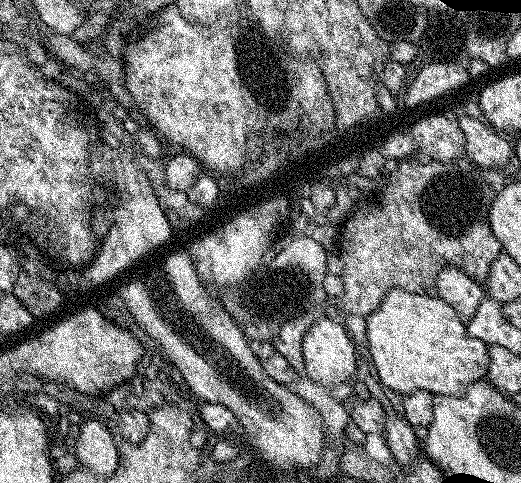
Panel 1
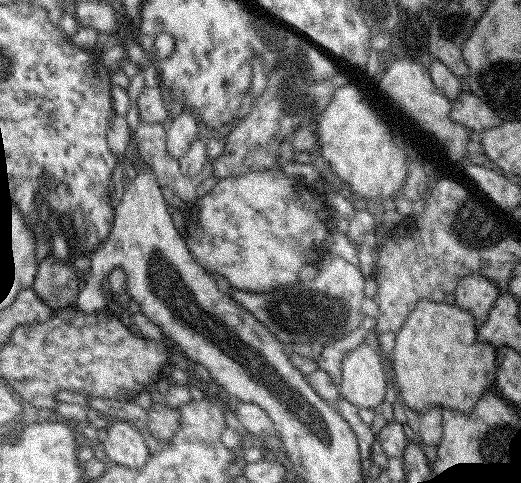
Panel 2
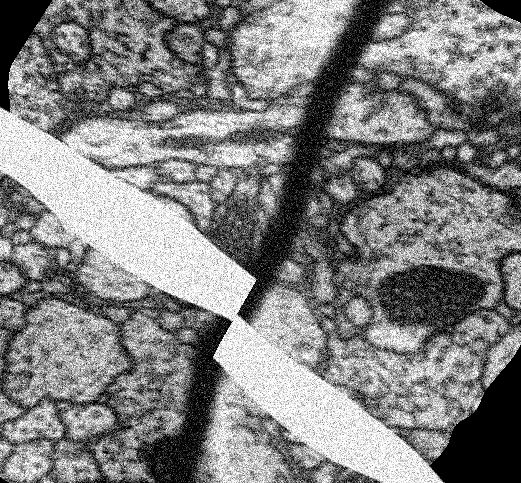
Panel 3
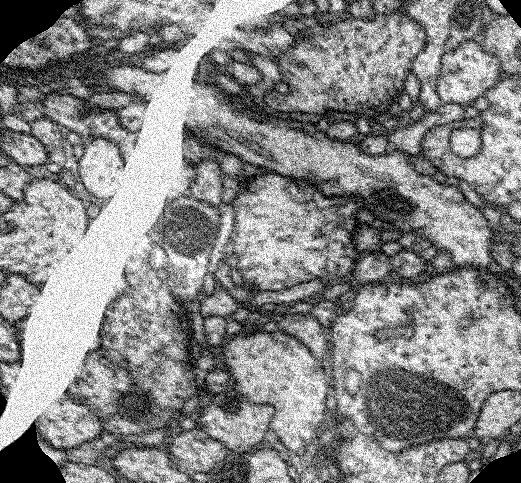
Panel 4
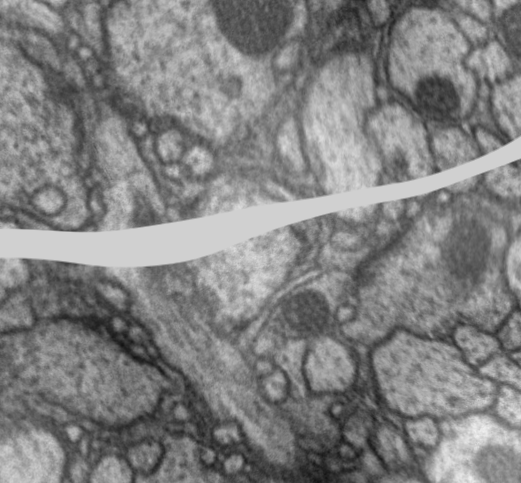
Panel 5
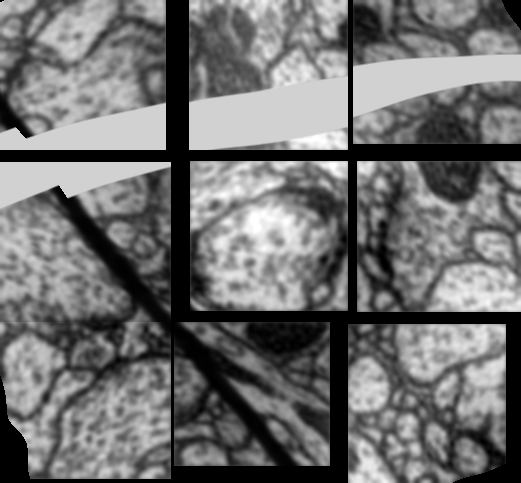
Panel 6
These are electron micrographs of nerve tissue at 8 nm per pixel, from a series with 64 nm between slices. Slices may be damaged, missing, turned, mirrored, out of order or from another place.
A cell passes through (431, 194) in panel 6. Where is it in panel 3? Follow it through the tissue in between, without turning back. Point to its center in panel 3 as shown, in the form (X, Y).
(173, 446)

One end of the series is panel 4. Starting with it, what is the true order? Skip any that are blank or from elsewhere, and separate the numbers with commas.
4, 5, 3, 1, 2, 6

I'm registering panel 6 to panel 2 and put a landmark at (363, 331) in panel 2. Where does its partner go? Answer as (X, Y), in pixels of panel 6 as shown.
(353, 341)

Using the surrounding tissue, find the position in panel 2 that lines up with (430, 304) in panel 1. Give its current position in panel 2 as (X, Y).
(448, 311)

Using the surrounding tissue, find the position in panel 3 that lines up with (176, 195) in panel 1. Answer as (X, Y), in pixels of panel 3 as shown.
(350, 161)

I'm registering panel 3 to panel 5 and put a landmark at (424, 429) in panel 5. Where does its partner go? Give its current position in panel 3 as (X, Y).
(10, 318)

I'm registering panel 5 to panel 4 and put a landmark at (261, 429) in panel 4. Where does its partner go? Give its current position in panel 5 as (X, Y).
(387, 111)

